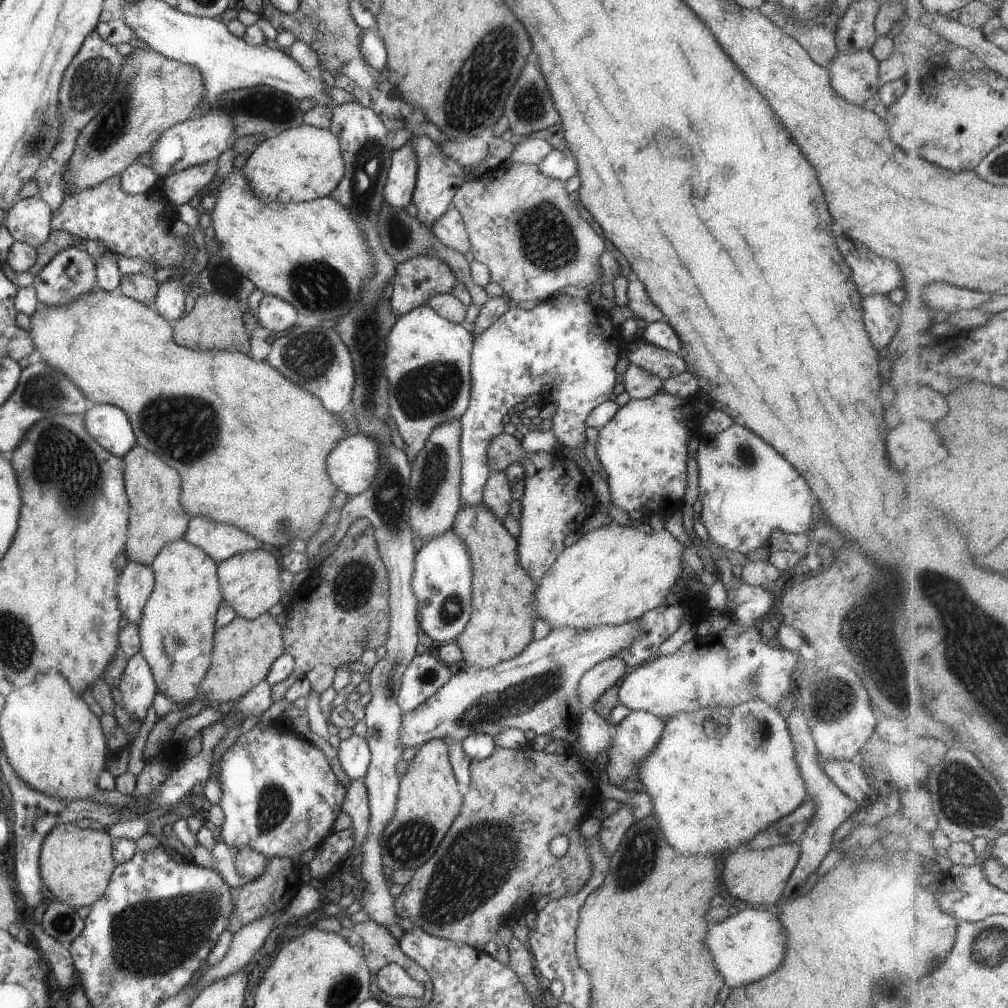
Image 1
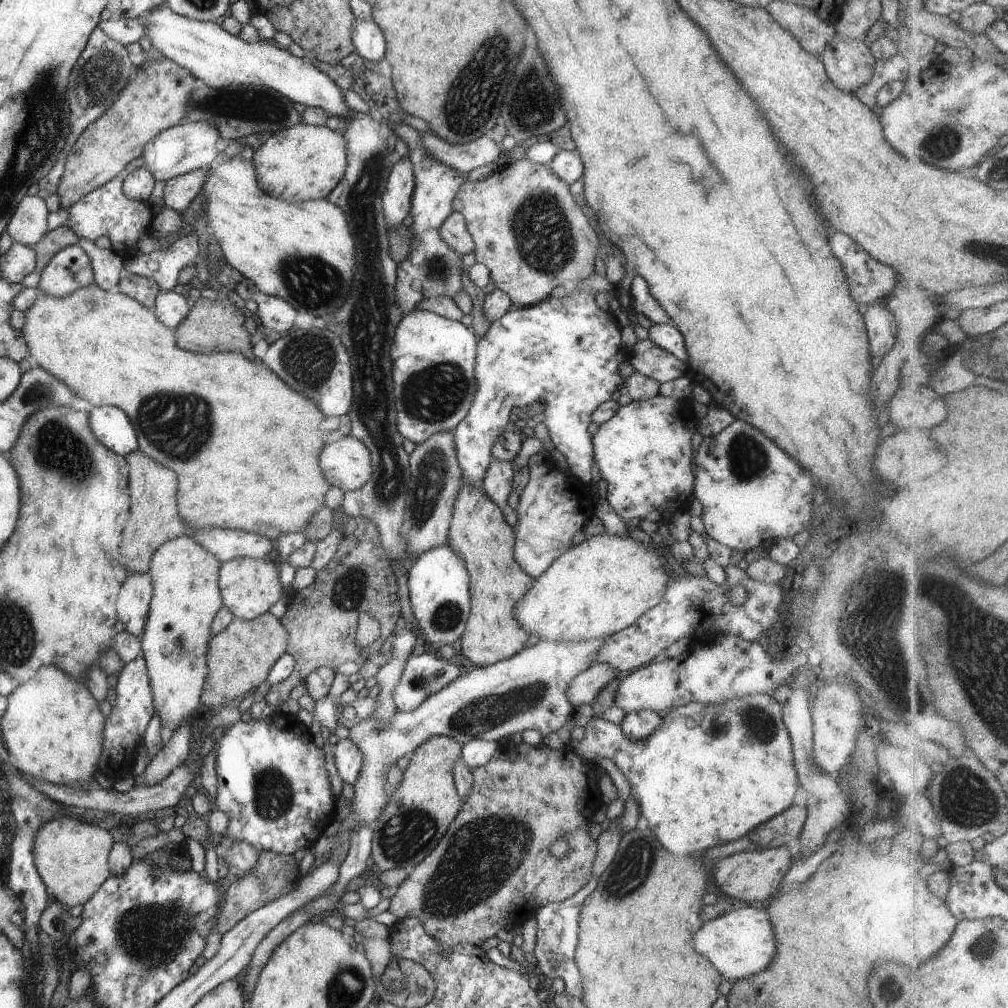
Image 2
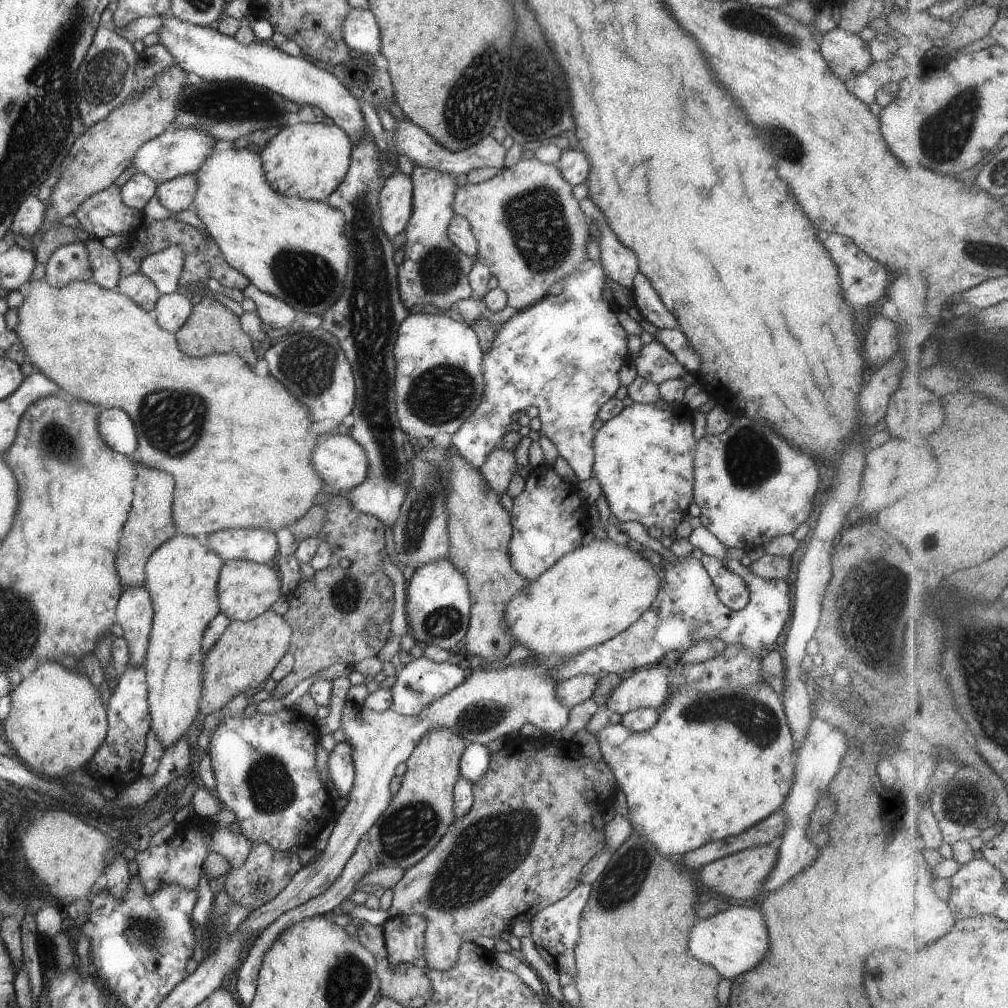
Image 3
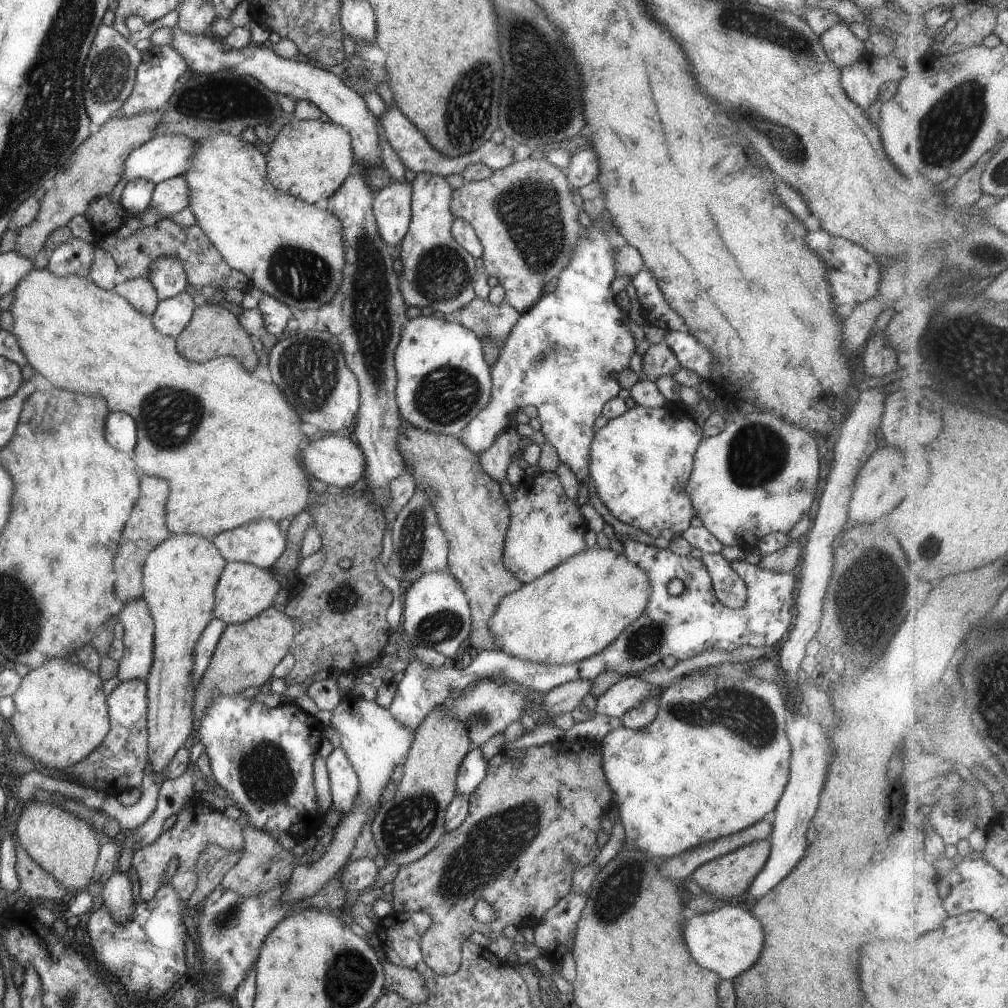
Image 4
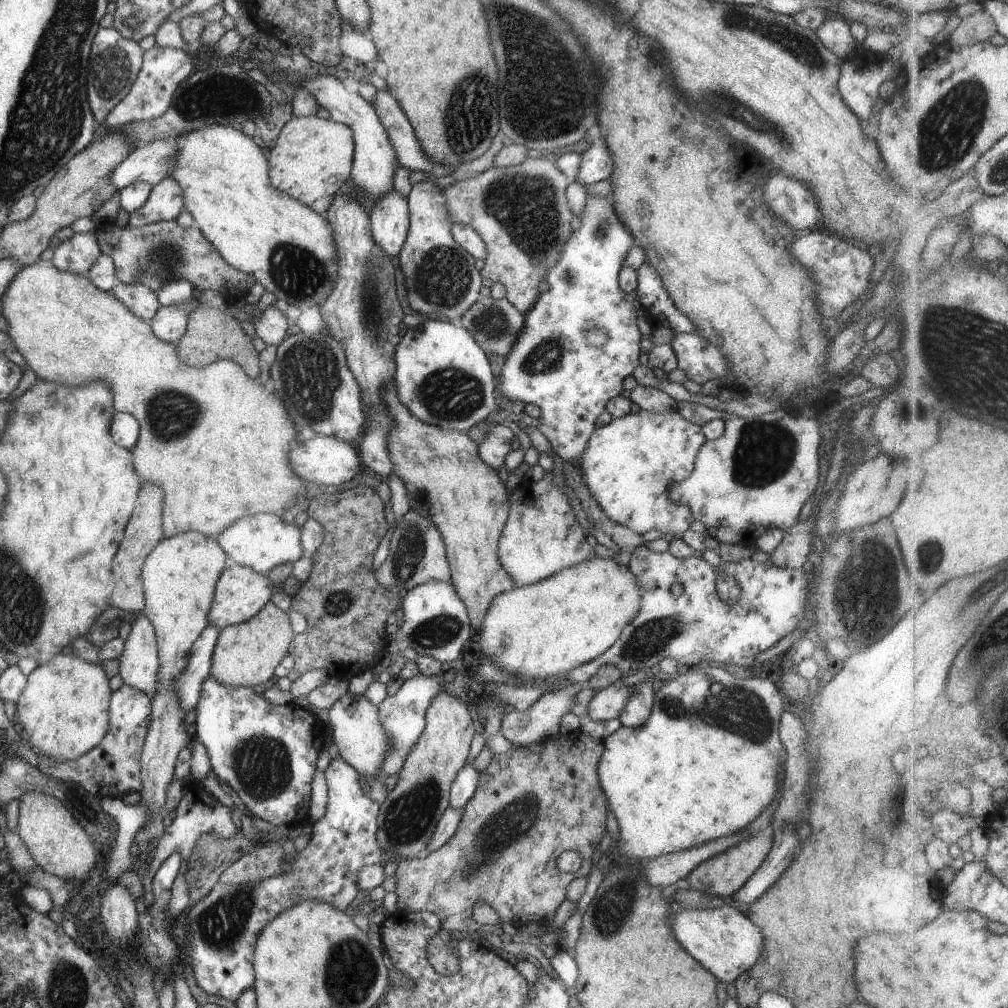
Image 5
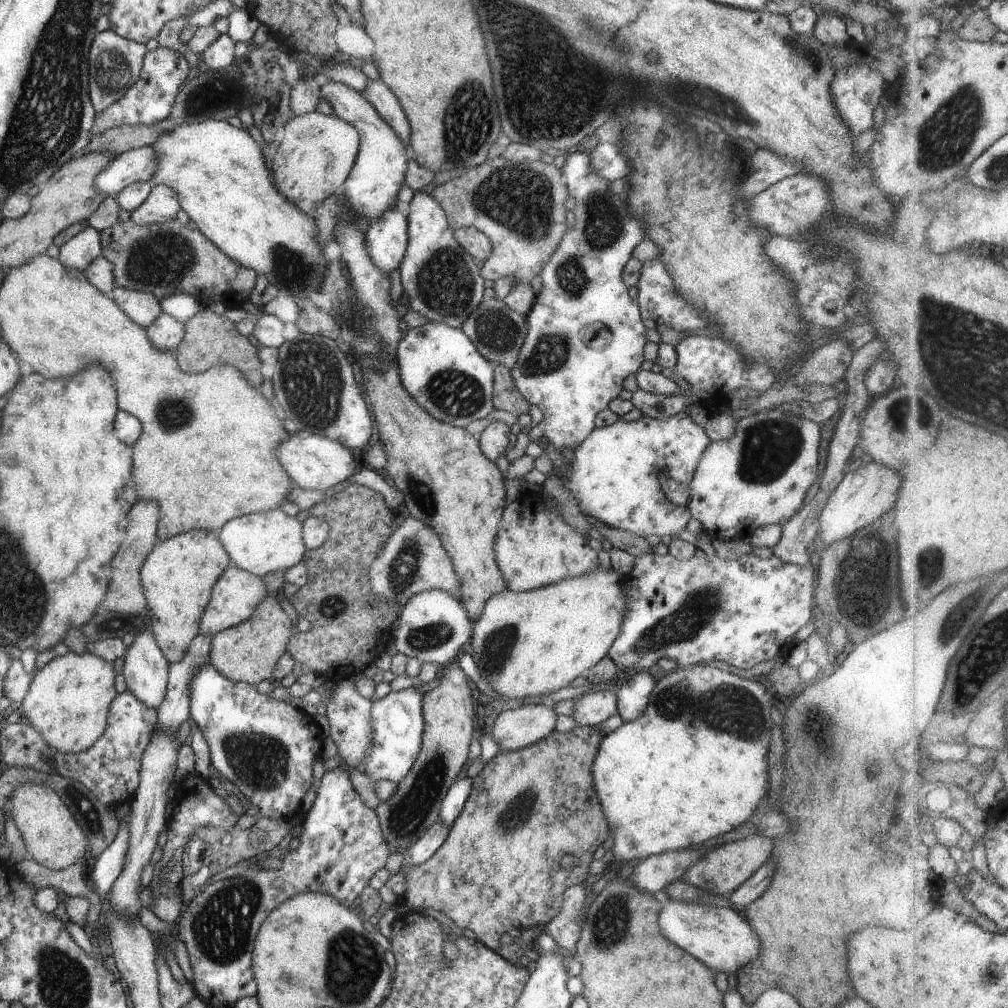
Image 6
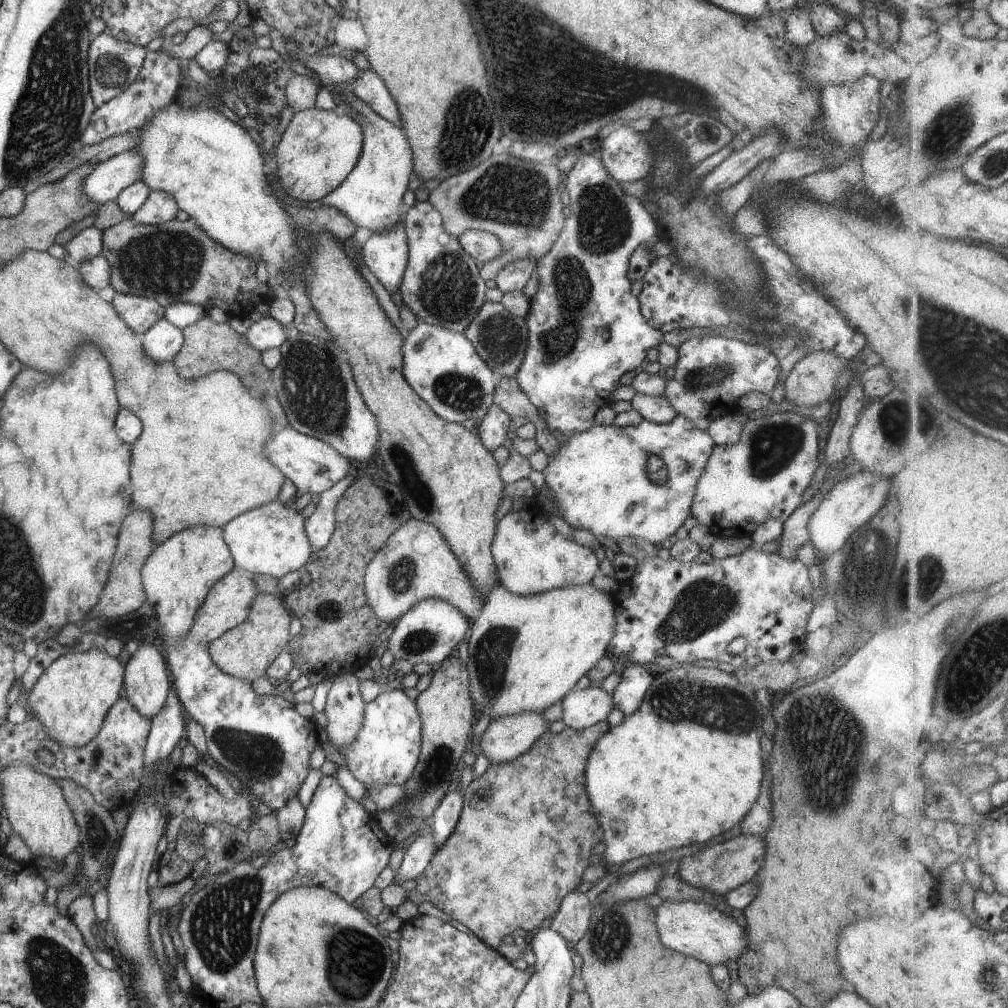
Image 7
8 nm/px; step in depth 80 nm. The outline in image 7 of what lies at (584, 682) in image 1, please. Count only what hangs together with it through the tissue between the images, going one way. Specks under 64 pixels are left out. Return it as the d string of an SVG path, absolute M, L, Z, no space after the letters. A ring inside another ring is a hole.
M541 711L497 716L489 721L486 729L479 739L474 741L474 744L477 753L483 753L489 763L507 762L523 754L523 751L526 751L541 734L549 730L549 726L550 724L543 719Z

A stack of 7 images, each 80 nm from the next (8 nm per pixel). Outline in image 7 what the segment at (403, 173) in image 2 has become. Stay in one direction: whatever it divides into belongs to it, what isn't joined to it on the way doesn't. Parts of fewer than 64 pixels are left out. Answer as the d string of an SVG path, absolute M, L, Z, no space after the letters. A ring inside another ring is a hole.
M397 221L388 229L371 231L360 247L361 263L377 278L391 295L401 282L408 259L408 248L403 223Z

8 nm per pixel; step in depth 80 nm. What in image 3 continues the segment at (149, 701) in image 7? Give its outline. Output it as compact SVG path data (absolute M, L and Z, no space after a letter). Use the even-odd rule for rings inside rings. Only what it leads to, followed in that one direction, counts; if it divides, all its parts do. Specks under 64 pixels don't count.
M143 585L122 589L117 599L116 618L122 628L122 636L128 644L130 655L127 665L142 665L152 621L152 604L149 591Z

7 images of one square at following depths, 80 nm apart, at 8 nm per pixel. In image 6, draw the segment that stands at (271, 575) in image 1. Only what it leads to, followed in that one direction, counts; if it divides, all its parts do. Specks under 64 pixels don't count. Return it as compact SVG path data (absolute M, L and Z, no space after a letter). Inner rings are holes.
M233 565L228 566L211 587L210 599L203 609L198 624L198 633L213 636L220 630L233 628L234 625L247 620L259 601L267 595L269 594L260 577Z

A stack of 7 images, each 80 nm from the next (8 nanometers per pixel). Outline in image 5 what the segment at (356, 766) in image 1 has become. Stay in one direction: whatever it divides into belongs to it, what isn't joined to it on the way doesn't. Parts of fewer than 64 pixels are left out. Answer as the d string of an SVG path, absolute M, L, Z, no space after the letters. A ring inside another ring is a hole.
M341 757L331 759L324 769L327 786L327 802L325 813L319 820L311 823L309 844L295 854L290 872L261 879L257 885L226 885L215 883L211 890L187 908L186 926L190 947L185 956L192 968L197 986L207 994L221 996L234 1001L241 990L251 987L254 981L253 959L254 946L261 929L281 911L291 908L298 902L311 899L327 903L335 910L343 911L347 904L355 898L358 888L356 878L359 869L367 865L381 862L381 848L376 842L376 816L380 804L370 800L359 787L358 772Z

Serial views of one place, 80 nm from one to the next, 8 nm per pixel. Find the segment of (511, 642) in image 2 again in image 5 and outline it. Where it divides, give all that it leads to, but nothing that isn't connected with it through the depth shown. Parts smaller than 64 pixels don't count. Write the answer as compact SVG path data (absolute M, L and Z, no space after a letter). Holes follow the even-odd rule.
M393 378L386 381L382 390L382 405L384 413L390 418L393 426L388 434L388 453L390 461L394 464L396 476L401 478L407 491L408 506L421 516L427 517L437 527L444 540L446 559L450 570L450 580L455 592L466 606L470 626L476 633L482 625L483 617L490 602L499 593L511 590L513 579L503 570L498 559L498 538L506 522L508 511L508 494L497 477L497 471L490 469L478 455L478 444L473 442L464 432L450 431L427 423L421 424L419 420L399 402Z

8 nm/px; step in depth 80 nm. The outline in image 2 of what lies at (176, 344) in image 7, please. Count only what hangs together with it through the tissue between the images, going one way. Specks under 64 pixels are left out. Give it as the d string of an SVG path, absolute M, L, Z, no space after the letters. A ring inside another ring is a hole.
M159 289L152 309L159 322L174 329L185 318L190 308L187 306L187 300L173 289L168 291Z

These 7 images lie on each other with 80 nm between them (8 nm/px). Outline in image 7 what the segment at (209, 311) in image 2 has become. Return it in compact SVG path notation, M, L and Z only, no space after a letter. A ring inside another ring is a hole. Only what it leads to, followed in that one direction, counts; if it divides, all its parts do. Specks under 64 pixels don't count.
M208 314L199 317L194 323L181 329L183 344L172 358L177 374L184 379L194 379L218 370L231 371L249 388L253 398L261 398L265 392L268 369L261 364L260 352L255 350L244 335L240 335L229 327L228 322L216 323Z

